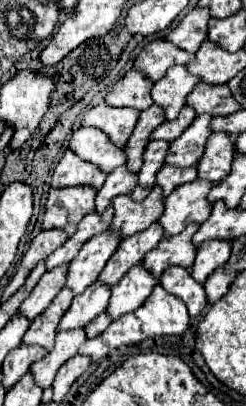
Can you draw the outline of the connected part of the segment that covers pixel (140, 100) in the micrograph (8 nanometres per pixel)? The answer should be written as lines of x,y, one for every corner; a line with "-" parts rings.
130,70
114,84
114,88
106,94
104,102
116,108
146,110
154,104
150,98
150,90
152,90
152,82
146,80
140,72

